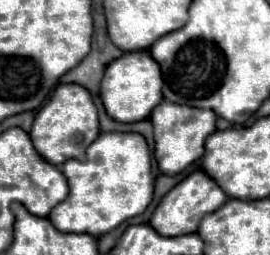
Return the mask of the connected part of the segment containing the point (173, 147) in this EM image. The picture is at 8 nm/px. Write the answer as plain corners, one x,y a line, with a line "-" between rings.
163,99
155,111
151,111
151,123
155,129
155,159
163,173
177,175
191,163
199,161
205,151
205,139
215,131
215,119
217,115
207,109
177,105
167,99

